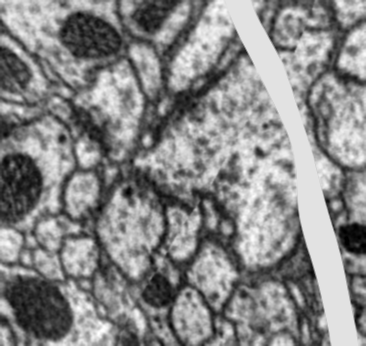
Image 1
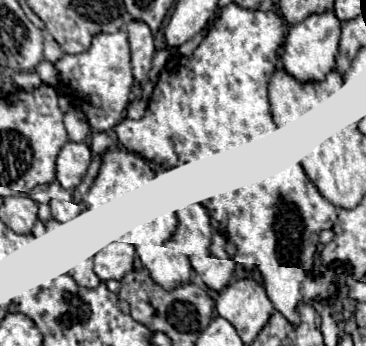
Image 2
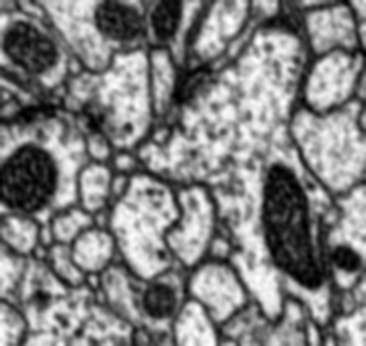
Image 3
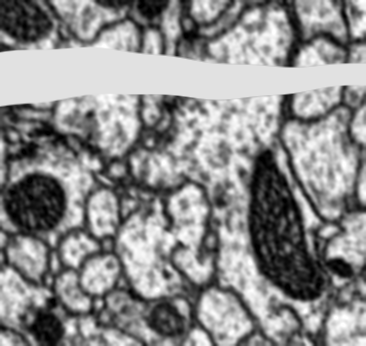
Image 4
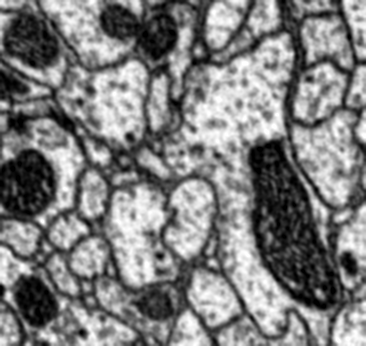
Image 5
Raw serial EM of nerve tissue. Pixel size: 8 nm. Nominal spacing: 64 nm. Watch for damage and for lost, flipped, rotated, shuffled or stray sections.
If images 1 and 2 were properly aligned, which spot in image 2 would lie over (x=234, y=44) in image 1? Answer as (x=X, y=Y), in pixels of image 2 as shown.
(x=221, y=4)

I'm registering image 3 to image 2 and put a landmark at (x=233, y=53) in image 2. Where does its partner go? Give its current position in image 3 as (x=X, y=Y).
(x=261, y=79)

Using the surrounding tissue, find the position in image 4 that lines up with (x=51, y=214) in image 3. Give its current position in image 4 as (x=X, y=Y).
(x=60, y=233)

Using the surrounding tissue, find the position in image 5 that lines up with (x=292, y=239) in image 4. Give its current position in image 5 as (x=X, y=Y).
(x=300, y=228)

